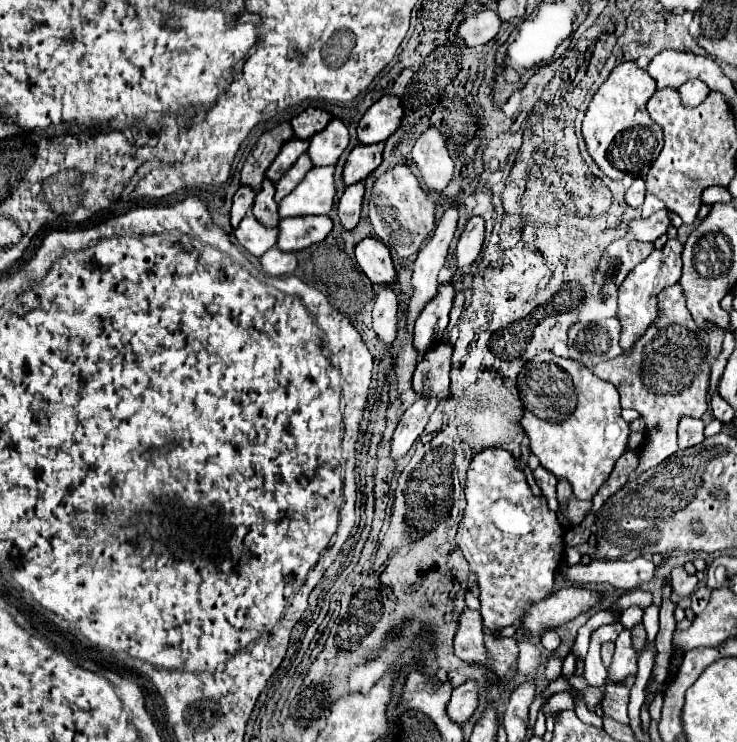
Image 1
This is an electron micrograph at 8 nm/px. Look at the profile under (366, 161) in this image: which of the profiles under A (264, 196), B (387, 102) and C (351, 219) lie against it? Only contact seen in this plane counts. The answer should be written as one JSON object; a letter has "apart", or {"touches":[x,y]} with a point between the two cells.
{"A":"apart","B":{"touches":[371,143]},"C":{"touches":[354,183]}}

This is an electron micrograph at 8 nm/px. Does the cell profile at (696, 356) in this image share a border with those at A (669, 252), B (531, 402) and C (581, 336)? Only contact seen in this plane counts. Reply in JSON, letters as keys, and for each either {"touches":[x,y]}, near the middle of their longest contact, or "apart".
{"A":{"touches":[654,320]},"B":{"touches":[612,385]},"C":{"touches":[606,360]}}

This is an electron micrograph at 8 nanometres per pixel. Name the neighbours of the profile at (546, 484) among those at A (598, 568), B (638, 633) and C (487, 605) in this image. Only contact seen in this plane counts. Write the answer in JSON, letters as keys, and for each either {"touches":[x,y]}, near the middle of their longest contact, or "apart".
{"A":"apart","B":"apart","C":{"touches":[547,504]}}

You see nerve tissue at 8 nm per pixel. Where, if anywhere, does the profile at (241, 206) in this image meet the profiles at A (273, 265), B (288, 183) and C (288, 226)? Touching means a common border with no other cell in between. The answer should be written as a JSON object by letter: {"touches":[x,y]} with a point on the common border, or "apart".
{"A":"apart","B":"apart","C":"apart"}

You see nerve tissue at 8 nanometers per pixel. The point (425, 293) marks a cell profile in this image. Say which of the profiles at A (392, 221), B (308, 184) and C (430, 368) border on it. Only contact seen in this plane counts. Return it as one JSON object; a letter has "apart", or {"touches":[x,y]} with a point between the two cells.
{"A":{"touches":[428,238]},"B":"apart","C":"apart"}

